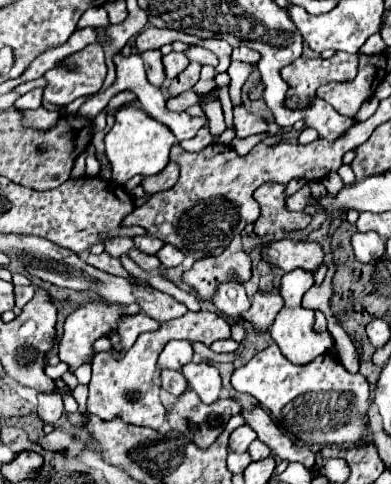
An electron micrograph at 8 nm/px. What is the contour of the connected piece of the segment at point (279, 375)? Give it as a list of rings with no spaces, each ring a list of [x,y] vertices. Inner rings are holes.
[[[271,344],[263,352],[253,356],[253,362],[235,368],[231,374],[231,386],[237,392],[247,392],[265,406],[273,418],[297,440],[351,446],[361,440],[371,440],[365,426],[367,422],[367,398],[369,384],[361,374],[351,374],[343,364],[331,354],[323,354],[307,366],[291,364],[279,350]]]

